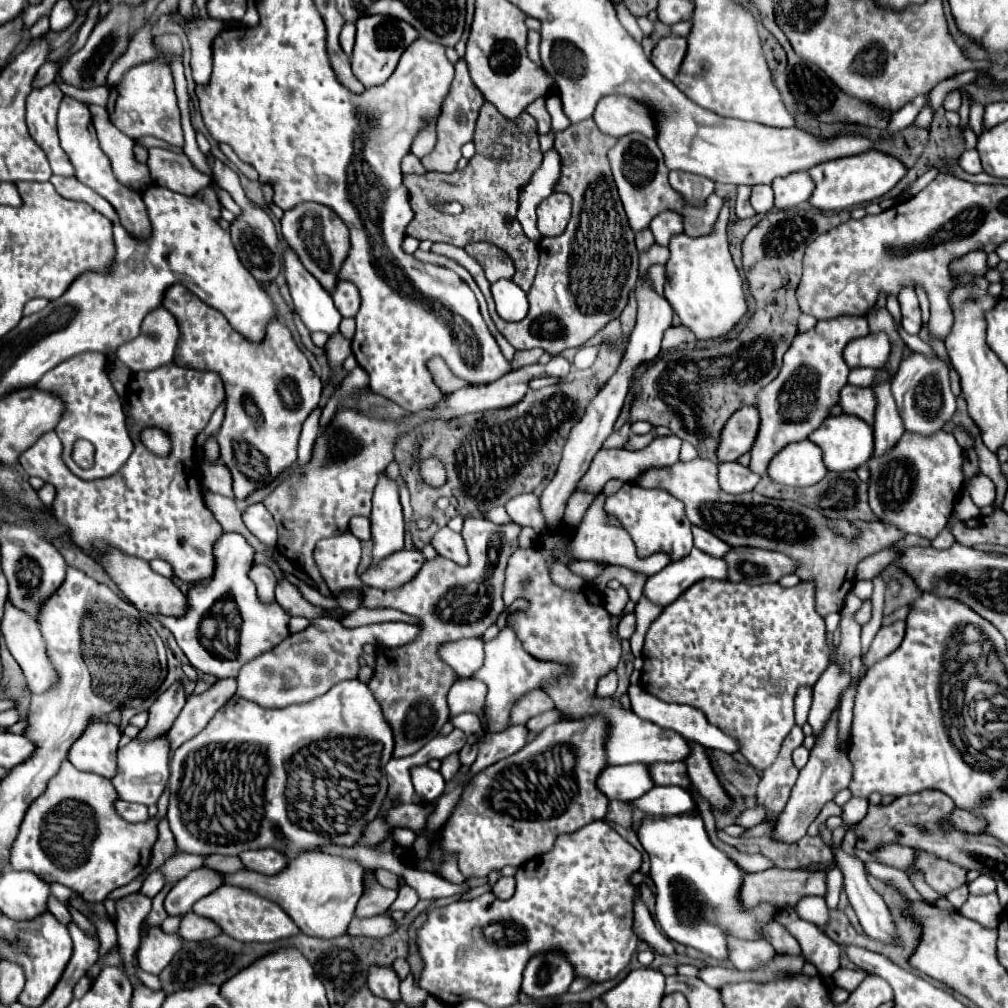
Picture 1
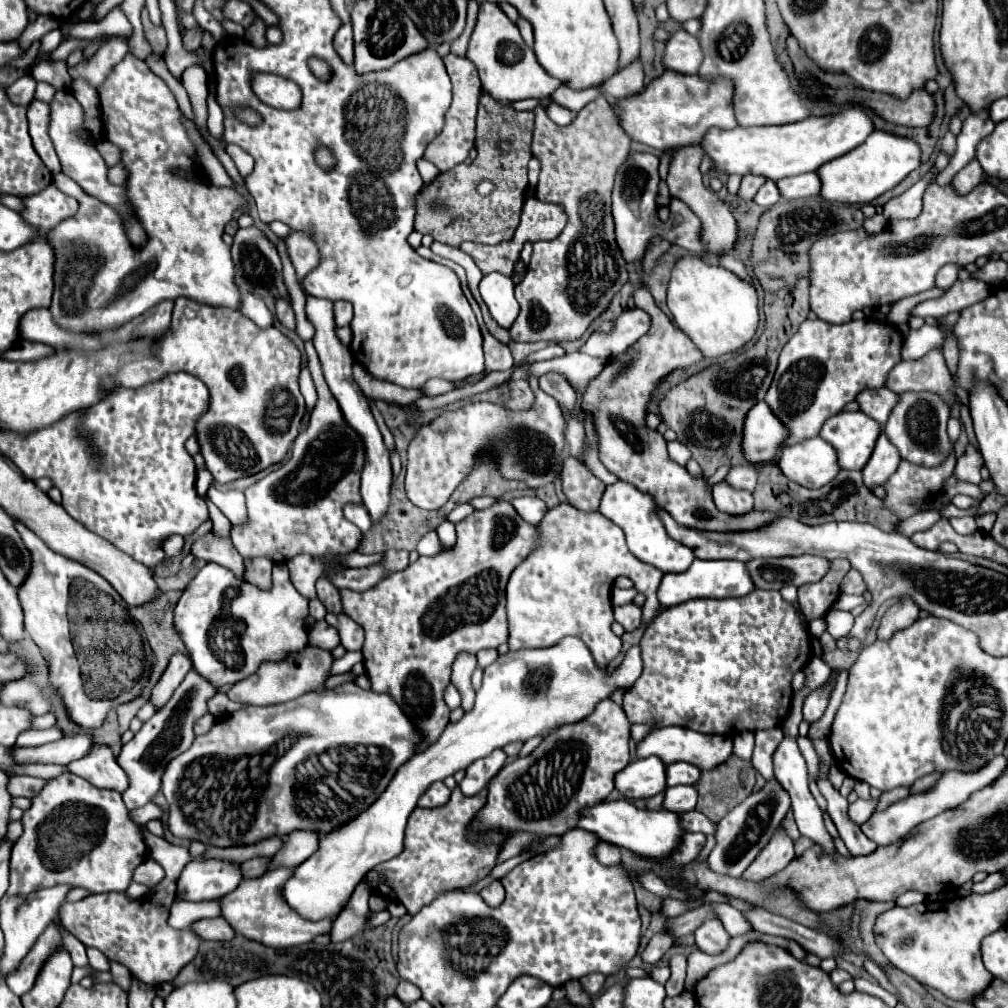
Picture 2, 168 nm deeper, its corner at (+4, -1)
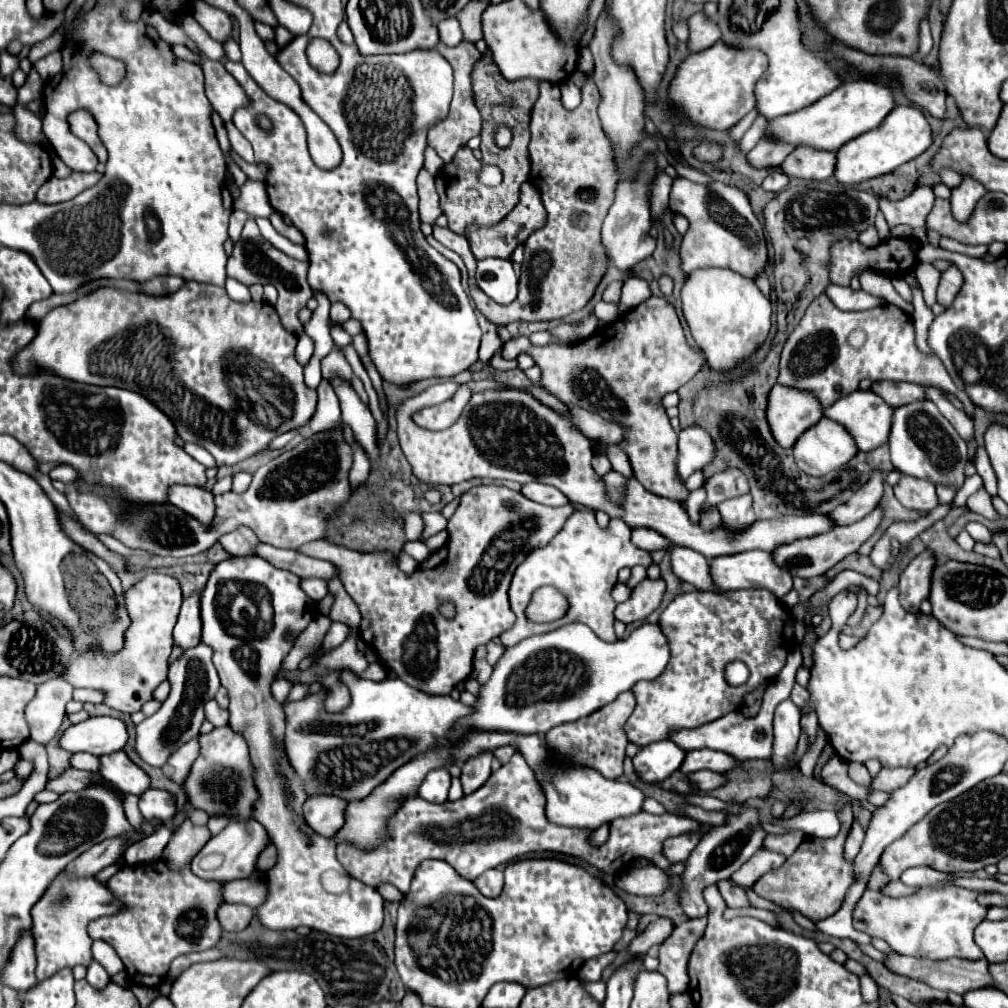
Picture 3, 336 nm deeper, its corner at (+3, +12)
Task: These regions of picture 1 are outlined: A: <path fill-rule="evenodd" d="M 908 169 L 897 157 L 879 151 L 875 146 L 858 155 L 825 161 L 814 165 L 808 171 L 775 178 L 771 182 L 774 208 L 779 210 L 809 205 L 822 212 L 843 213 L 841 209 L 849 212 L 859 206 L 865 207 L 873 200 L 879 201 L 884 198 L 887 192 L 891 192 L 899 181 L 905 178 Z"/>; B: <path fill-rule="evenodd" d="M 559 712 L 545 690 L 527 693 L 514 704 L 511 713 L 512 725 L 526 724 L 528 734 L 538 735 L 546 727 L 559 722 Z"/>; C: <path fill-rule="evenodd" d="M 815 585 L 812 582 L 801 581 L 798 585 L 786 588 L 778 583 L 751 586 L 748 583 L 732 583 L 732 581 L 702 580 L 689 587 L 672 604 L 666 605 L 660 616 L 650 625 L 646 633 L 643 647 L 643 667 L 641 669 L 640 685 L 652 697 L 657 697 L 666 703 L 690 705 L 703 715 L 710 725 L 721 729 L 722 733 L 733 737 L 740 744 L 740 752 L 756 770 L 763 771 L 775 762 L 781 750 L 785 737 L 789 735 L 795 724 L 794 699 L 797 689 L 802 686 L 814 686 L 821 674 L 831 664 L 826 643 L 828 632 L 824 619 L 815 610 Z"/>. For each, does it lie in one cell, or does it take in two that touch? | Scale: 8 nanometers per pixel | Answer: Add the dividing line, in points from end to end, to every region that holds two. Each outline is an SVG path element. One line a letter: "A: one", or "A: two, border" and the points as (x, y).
A: two, border (808, 171), (813, 181), (814, 189), (807, 199), (807, 204)
B: two, border (554, 708), (535, 715), (526, 724)
C: one

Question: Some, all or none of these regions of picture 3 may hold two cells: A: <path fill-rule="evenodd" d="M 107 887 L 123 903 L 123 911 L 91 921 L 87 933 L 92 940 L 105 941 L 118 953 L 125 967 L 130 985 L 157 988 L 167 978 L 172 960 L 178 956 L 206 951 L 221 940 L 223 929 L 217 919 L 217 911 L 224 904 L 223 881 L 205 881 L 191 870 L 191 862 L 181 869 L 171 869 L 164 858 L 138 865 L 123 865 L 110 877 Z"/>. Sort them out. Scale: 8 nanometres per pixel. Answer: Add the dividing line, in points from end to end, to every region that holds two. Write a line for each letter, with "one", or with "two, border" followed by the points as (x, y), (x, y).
A: one

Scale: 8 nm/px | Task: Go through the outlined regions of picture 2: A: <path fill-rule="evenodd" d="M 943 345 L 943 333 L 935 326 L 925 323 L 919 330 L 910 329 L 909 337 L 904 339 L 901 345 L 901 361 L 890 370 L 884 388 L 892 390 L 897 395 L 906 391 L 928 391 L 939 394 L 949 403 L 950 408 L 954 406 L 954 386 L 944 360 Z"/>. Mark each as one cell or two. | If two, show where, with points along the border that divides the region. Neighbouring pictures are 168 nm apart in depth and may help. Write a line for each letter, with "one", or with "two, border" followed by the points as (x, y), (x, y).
A: two, border (941, 349), (936, 346), (914, 360), (901, 361)

